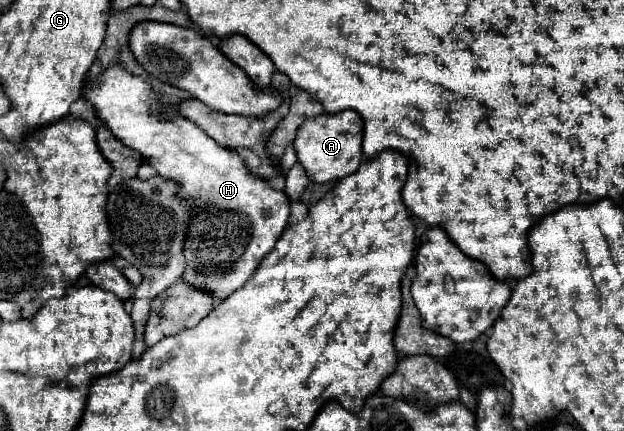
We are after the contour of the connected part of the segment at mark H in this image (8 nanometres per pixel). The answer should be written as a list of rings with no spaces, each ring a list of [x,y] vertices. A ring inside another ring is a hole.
[[[114,66],[112,70],[104,70],[98,80],[102,82],[102,86],[98,90],[86,92],[86,98],[96,108],[98,118],[116,134],[116,138],[120,138],[120,142],[140,152],[158,170],[162,178],[172,178],[180,182],[184,198],[200,198],[196,218],[188,228],[188,242],[184,244],[188,266],[182,278],[186,282],[192,282],[192,286],[212,290],[220,300],[230,296],[254,274],[262,258],[274,248],[276,240],[284,232],[286,222],[290,218],[290,202],[286,194],[282,190],[274,190],[266,180],[252,176],[236,152],[218,146],[208,134],[204,134],[204,130],[176,114],[172,106],[160,102],[160,96],[142,78],[136,78],[124,68]]]

